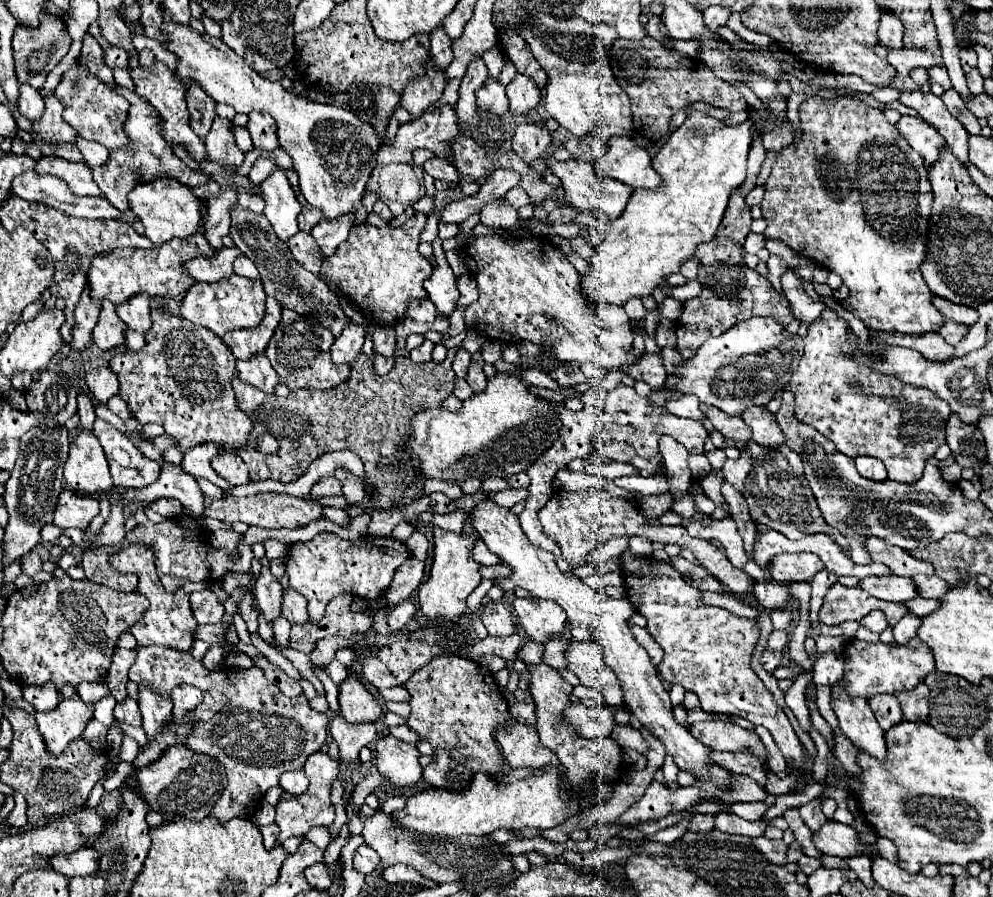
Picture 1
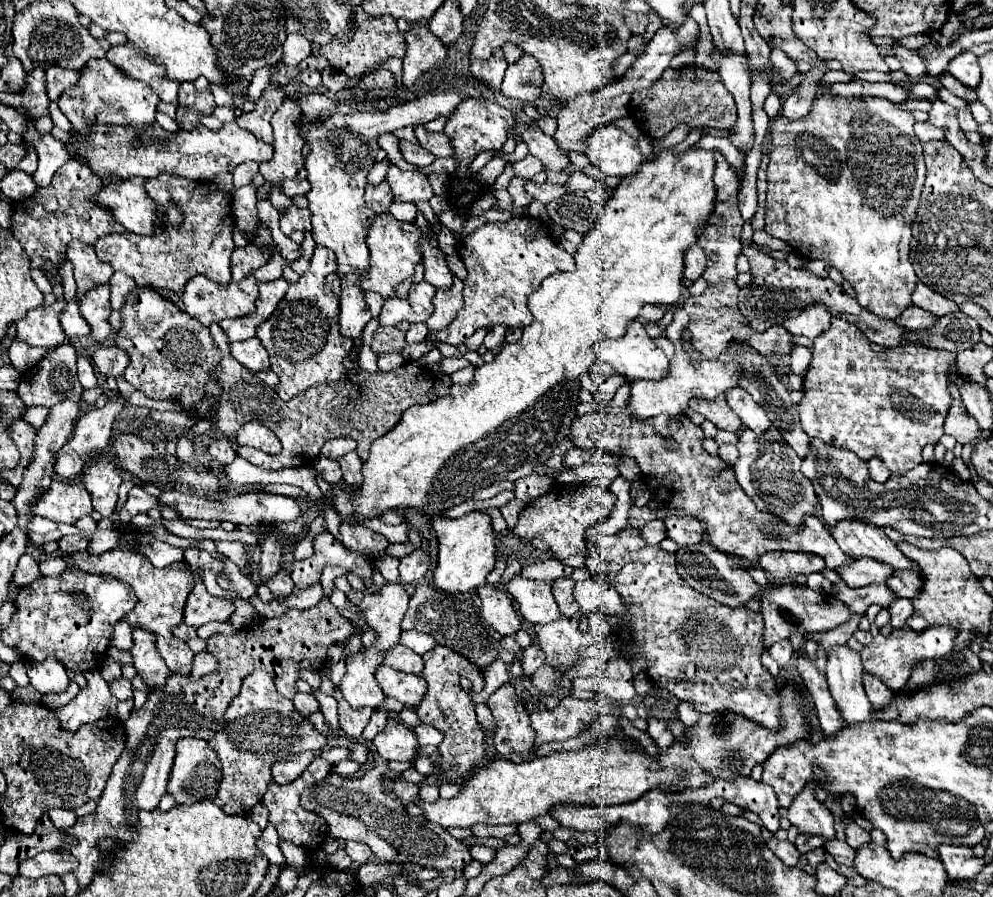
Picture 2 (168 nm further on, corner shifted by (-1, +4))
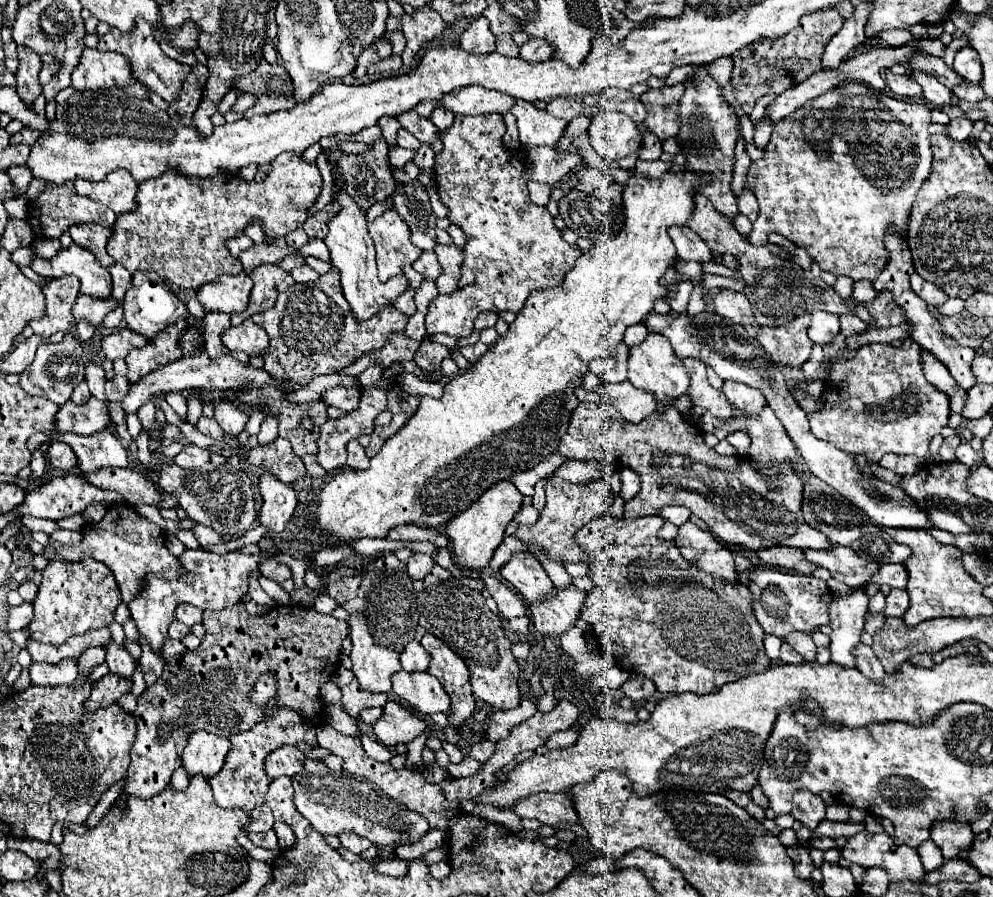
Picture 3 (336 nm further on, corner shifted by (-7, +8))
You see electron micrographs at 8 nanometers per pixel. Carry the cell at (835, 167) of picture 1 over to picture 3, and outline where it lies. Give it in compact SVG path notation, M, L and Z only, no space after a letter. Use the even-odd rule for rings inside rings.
M852 81L852 93L850 95L828 91L828 93L824 93L824 95L812 99L812 101L806 101L806 105L802 105L790 117L784 117L782 121L774 123L770 141L764 147L764 157L758 159L758 161L752 161L752 165L750 165L750 171L746 175L746 189L750 189L756 195L756 199L760 201L760 215L754 221L752 231L748 235L744 235L744 239L750 241L752 245L766 245L768 243L768 235L770 233L778 233L778 235L784 235L786 239L790 239L794 245L804 247L810 253L810 257L818 263L818 267L822 271L828 271L828 273L834 273L834 275L846 275L852 281L858 281L858 279L876 281L878 273L882 272L884 263L888 261L888 253L886 253L886 247L884 247L886 225L894 223L902 231L908 229L910 205L914 203L914 197L916 197L918 189L922 187L922 183L930 175L932 153L930 153L928 125L930 125L930 109L924 103L898 101L898 99L888 97L884 93L878 93L878 91L874 91L868 85L862 85L858 81Z

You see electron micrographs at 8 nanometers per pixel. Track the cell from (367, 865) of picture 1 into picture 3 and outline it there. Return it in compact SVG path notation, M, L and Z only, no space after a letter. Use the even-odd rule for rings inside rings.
M342 833L342 835L338 835L338 839L340 839L342 847L346 847L348 851L352 851L352 853L356 853L356 855L360 855L360 853L366 851L368 847L372 847L370 841L366 841L364 837L360 837L360 835L356 835L356 833Z

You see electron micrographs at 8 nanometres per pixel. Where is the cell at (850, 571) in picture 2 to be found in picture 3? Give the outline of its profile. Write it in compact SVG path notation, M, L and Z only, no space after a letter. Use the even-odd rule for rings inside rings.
M832 545L830 549L806 549L806 561L816 567L824 567L832 573L834 579L848 587L858 587L870 581L872 573L878 571L878 563L870 563L854 549L846 549L842 545Z

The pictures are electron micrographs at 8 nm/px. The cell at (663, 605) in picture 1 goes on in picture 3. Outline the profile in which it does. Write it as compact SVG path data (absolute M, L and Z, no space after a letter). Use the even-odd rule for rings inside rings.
M604 513L574 535L574 543L590 557L586 575L594 583L582 605L580 619L594 629L600 649L610 653L626 671L650 679L662 695L680 695L686 691L696 695L716 693L728 681L764 673L770 667L770 659L762 645L764 631L750 611L750 591L746 585L698 571L680 555L672 541L658 539L662 525L664 519L656 515L616 519Z

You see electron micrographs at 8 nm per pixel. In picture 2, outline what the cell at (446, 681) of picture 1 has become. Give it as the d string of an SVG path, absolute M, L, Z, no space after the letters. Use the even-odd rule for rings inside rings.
M436 645L434 649L426 651L422 655L422 659L424 659L422 677L428 683L428 689L426 689L426 695L422 697L422 701L416 705L416 713L418 713L422 723L436 727L444 735L444 741L438 745L442 777L446 781L460 781L486 755L484 731L482 731L482 727L480 727L480 723L476 719L474 703L470 699L472 693L480 693L484 689L484 675L480 673L480 669L472 661L468 661L460 653L454 653L448 647ZM462 677L466 677L472 683L470 691L466 691L460 685Z

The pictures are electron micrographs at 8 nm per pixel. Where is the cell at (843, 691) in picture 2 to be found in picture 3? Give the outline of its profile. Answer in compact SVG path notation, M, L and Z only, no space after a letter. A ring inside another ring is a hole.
M866 585L856 587L854 593L844 597L834 597L828 605L828 617L832 627L832 663L854 667L854 645L860 643L860 633L864 631L864 615L868 611L868 595Z

